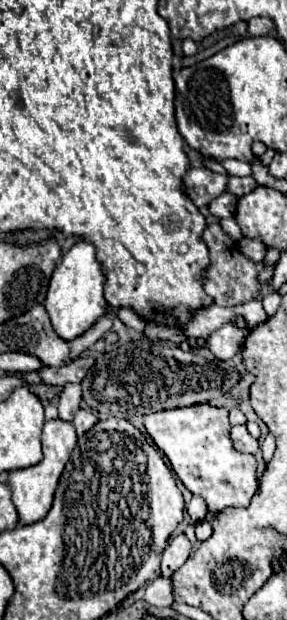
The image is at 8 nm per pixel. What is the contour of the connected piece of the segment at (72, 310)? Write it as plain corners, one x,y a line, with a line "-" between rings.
78,240
68,252
64,252
60,264
56,266
44,302
52,326
60,338
64,340
78,338
104,314
106,300
102,292
104,292
104,274
96,260
94,246
86,240

